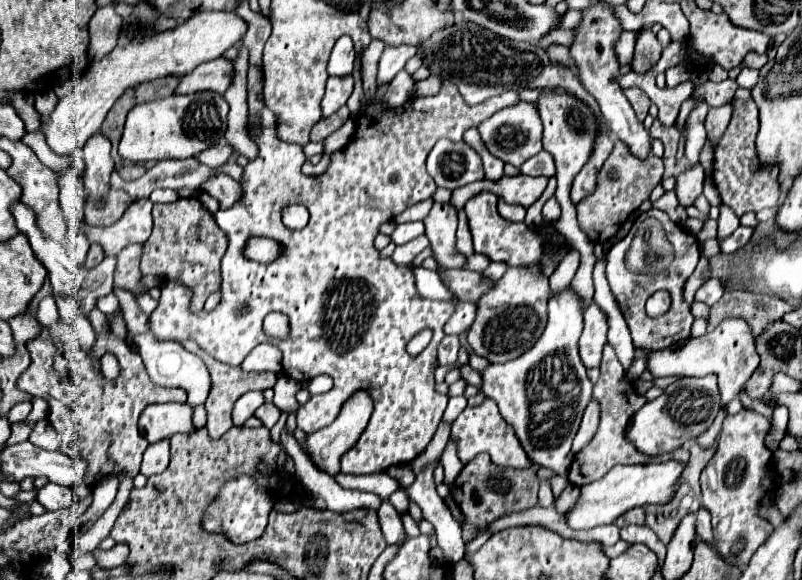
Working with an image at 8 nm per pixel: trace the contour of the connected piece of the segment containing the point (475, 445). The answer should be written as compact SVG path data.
M485 398L477 406L467 406L453 422L451 440L457 444L457 456L463 464L471 462L479 452L487 452L487 454L491 454L491 460L497 466L511 466L511 468L529 466L529 460L525 460L525 452L521 452L521 444L519 444L513 428L509 428L509 424L505 424L505 420L501 420L501 414L497 412L497 406L493 400Z

